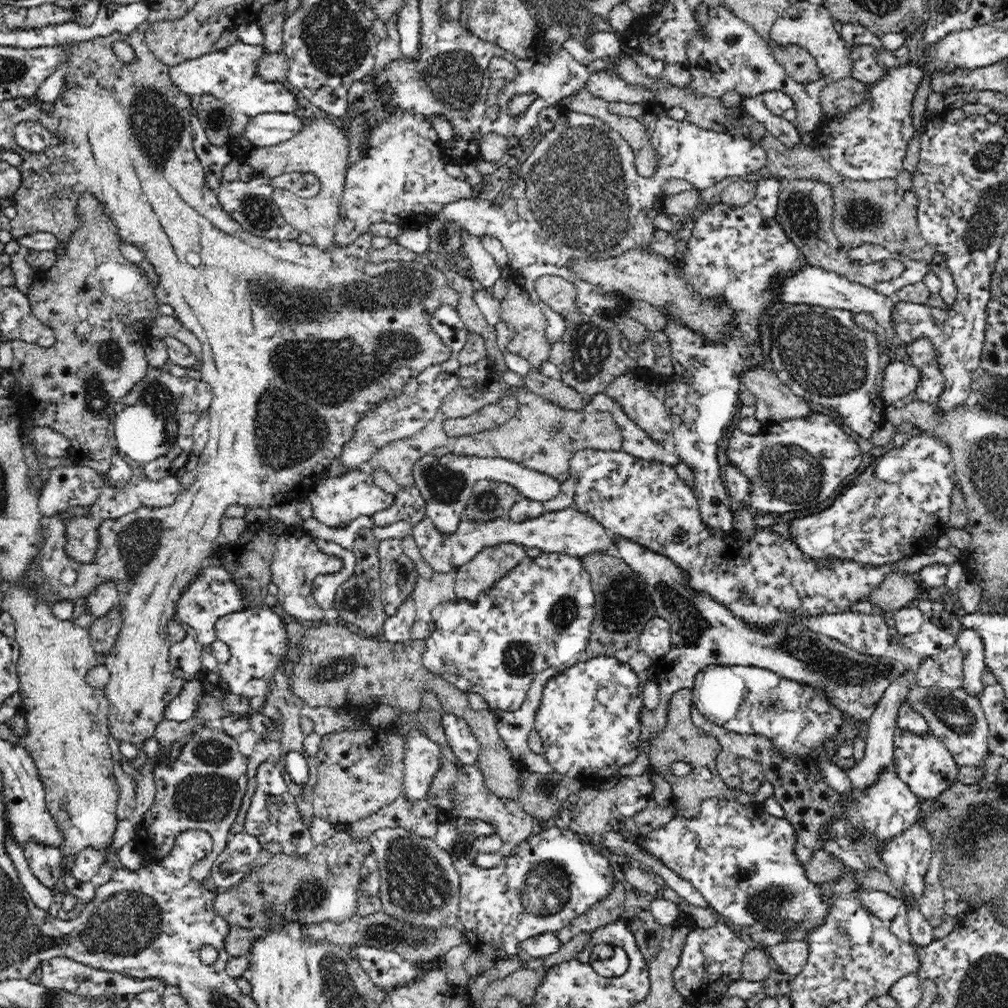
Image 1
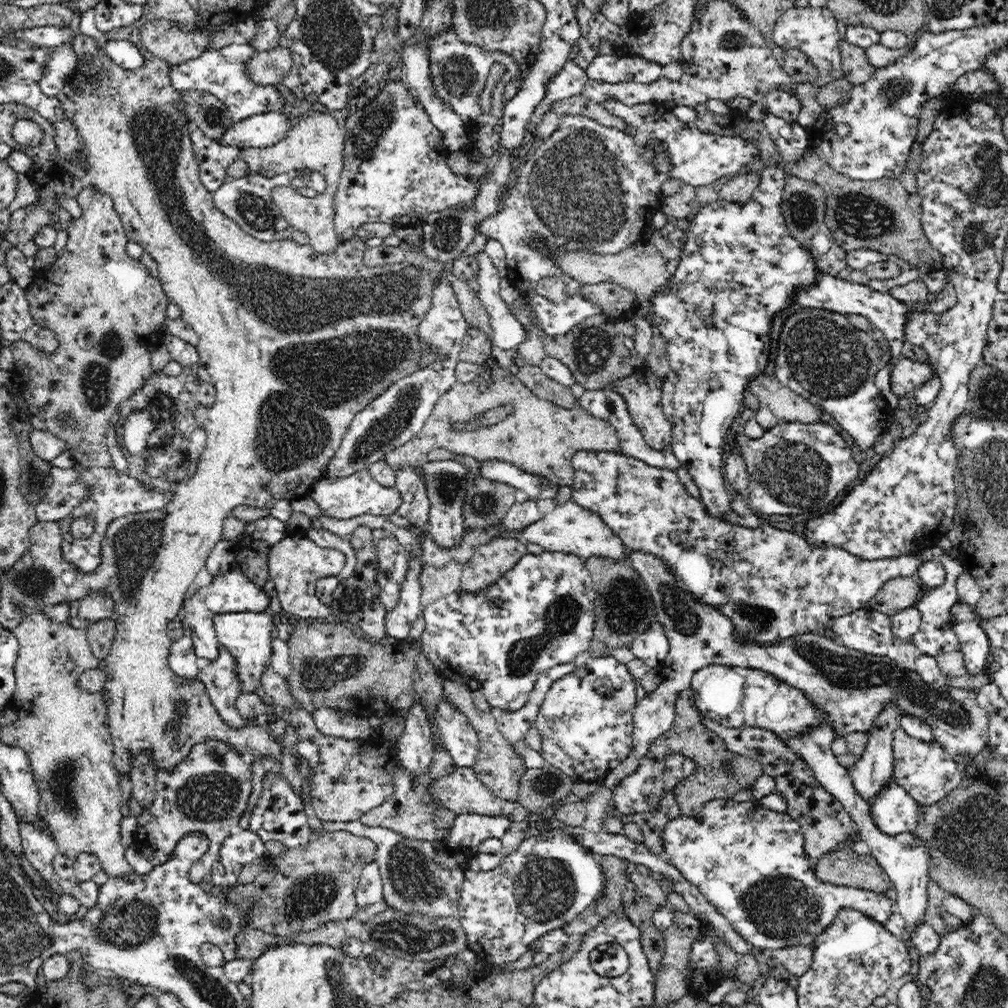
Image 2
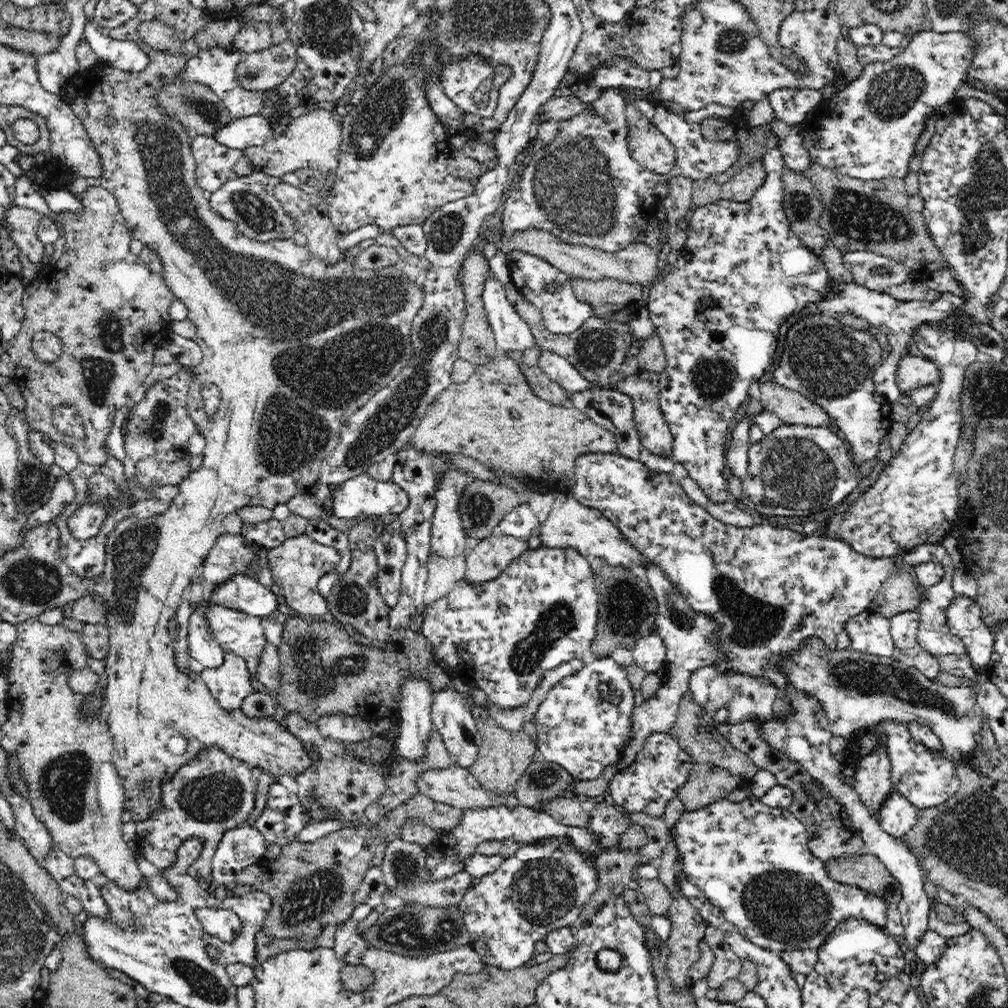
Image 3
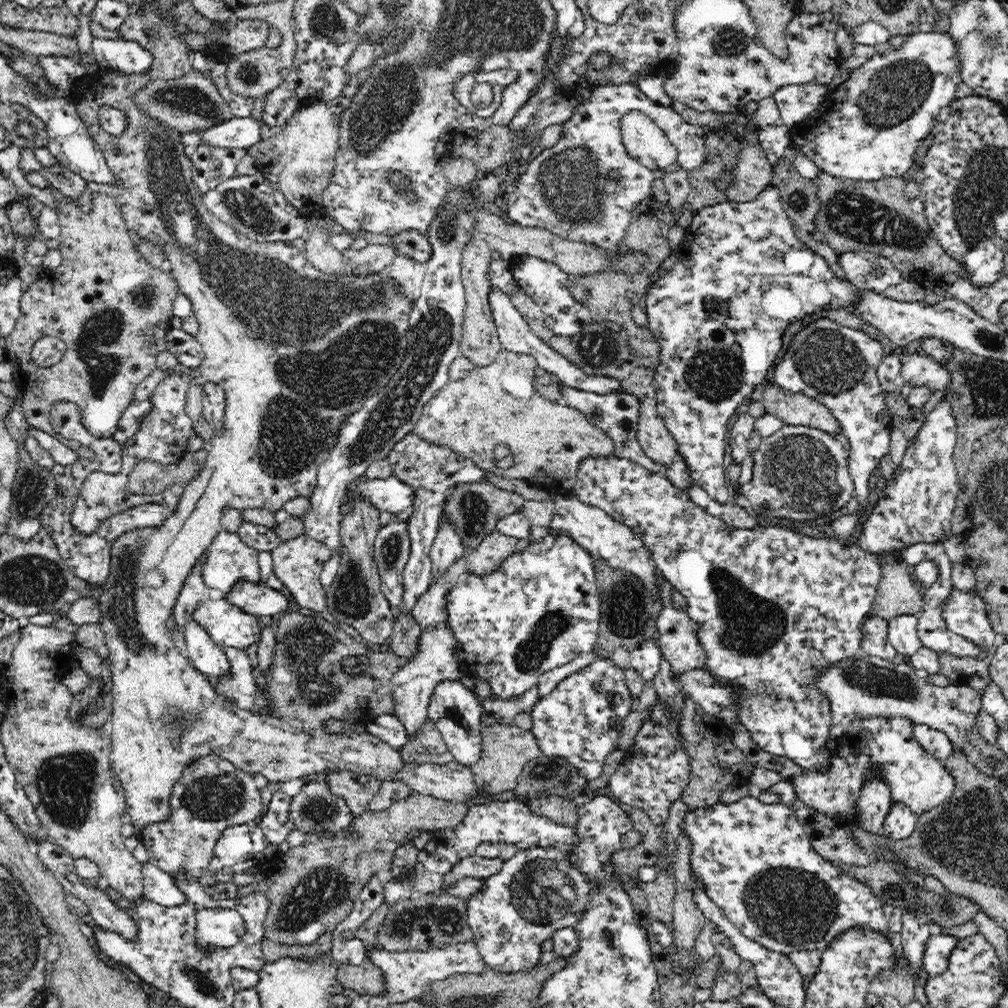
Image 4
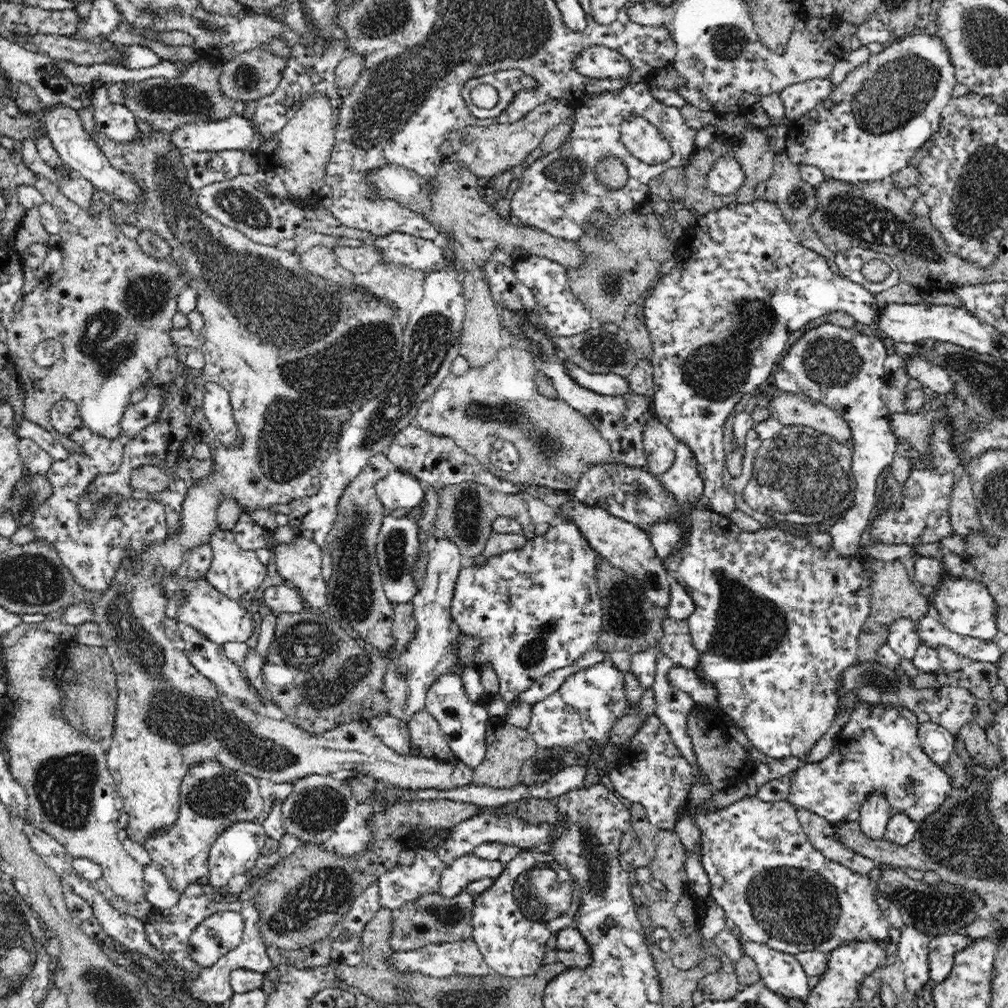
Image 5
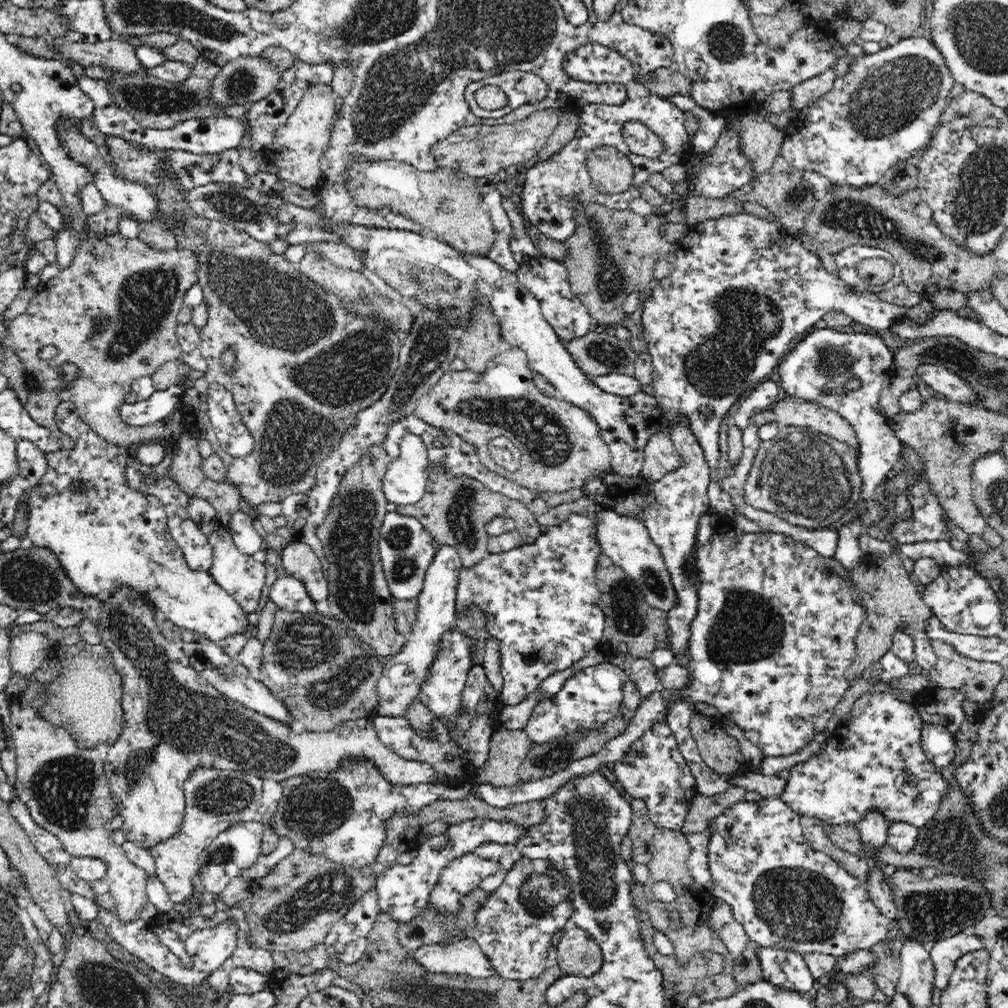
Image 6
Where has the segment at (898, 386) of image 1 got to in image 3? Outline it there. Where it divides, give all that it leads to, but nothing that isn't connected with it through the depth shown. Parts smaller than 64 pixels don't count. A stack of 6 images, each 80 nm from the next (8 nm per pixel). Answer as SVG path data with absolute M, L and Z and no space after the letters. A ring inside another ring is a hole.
M904 353L896 373L896 380L902 395L919 386L938 385L941 372L938 367L925 357L911 356Z

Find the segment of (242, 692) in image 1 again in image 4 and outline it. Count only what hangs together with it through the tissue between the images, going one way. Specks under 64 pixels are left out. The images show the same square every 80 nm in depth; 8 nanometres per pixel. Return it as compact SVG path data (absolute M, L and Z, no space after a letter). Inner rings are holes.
M213 593L198 604L189 620L202 625L221 647L232 646L244 651L259 642L263 629L253 614Z

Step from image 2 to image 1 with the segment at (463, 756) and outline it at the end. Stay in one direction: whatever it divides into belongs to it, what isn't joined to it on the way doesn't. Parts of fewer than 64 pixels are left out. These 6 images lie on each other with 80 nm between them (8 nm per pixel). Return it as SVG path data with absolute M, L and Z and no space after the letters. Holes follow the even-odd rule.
M442 711L446 741L462 765L475 765L480 755L480 743L473 729L463 718Z

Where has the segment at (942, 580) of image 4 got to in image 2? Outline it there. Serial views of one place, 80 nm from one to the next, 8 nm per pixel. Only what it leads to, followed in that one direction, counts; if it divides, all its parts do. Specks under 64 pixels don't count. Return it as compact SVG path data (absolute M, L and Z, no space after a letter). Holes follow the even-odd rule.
M926 548L922 552L922 556L928 556L930 560L940 560L944 564L944 571L946 573L944 584L942 586L936 586L929 588L924 593L923 597L918 603L915 604L916 608L922 613L920 619L919 631L913 636L910 642L914 642L918 646L918 650L922 654L926 654L931 657L938 656L939 654L948 651L959 650L959 640L957 639L956 633L952 630L951 626L951 607L958 601L956 581L960 574L965 572L965 569L958 562L958 559L948 557L942 548Z

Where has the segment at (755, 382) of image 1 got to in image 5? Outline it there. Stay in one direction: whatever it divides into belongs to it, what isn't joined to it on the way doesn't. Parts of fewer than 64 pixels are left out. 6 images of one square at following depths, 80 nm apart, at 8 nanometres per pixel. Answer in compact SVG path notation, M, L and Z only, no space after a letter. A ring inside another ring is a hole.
M776 390L774 398L767 401L767 408L785 427L786 425L806 426L819 433L827 434L837 442L850 445L850 426L834 409L816 402L806 395L800 396Z

